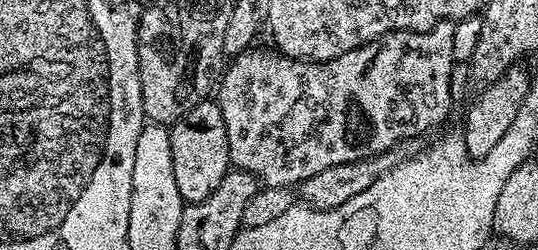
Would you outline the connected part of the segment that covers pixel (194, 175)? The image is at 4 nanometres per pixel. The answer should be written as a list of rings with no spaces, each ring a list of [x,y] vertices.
[[[218,101],[199,102],[175,121],[170,131],[173,180],[177,180],[177,192],[181,192],[184,203],[203,201],[217,188],[231,166],[225,116],[221,116]]]

